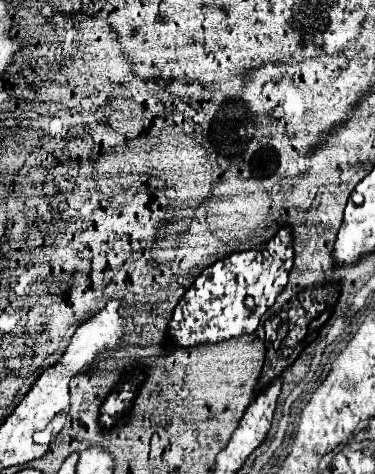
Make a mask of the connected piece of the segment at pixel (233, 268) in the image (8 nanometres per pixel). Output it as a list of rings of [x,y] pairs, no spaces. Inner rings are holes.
[[[282,226],[274,238],[264,244],[230,254],[216,264],[208,266],[196,278],[183,298],[178,302],[174,316],[168,324],[168,344],[190,348],[198,344],[214,344],[222,340],[230,340],[242,334],[252,334],[258,328],[262,314],[274,304],[276,296],[288,284],[288,274],[294,266],[294,248],[292,248],[292,230]],[[274,254],[274,258],[272,258]],[[246,296],[254,298],[254,308],[246,308]],[[214,312],[216,316],[208,316]]]

